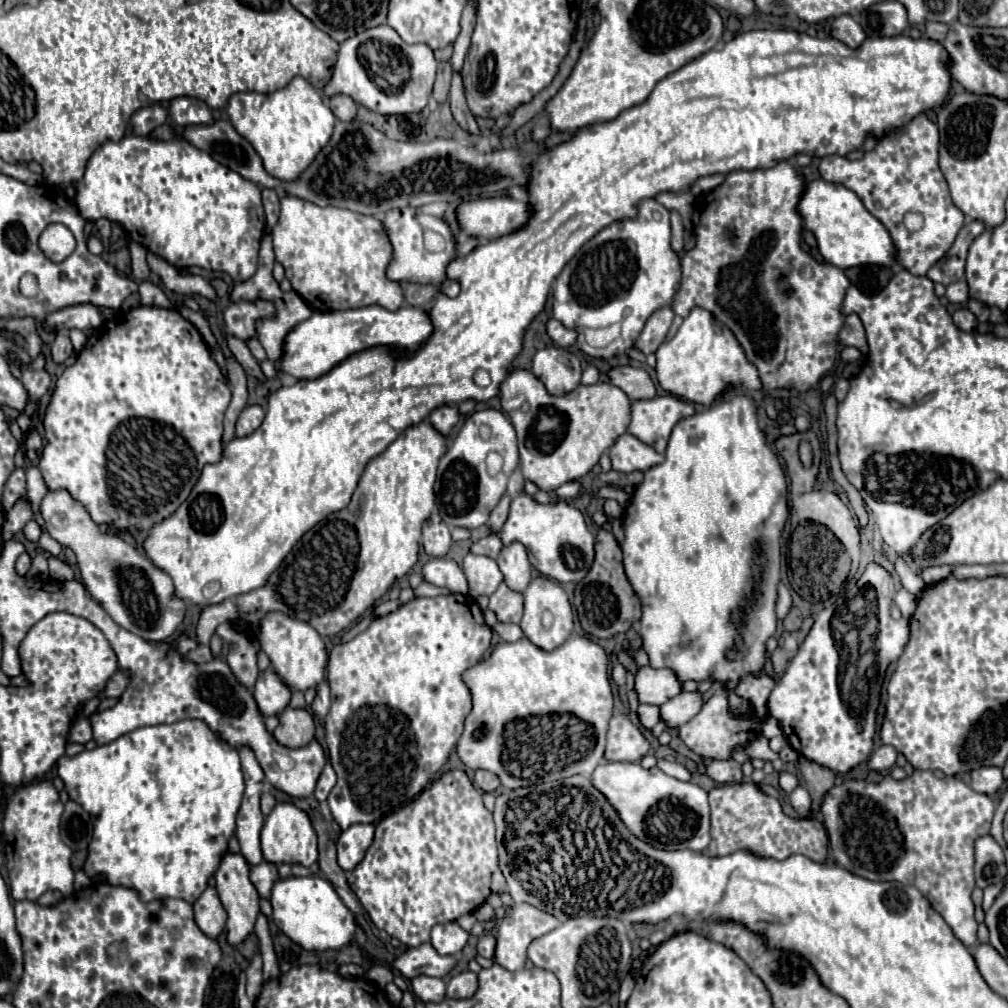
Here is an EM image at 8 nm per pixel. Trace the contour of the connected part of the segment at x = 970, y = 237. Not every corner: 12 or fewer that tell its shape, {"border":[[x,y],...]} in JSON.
{"border":[[973,220],[961,228],[947,254],[927,272],[939,284],[963,280],[971,242],[985,230]]}

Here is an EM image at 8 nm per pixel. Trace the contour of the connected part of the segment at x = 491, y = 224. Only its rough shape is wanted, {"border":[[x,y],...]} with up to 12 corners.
{"border":[[499,198],[461,202],[461,232],[479,242],[527,224],[525,202]]}

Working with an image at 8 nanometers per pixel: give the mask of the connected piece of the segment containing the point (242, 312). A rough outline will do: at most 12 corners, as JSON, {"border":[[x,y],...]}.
{"border":[[237,302],[223,312],[225,330],[255,336],[255,320],[273,316],[271,302]]}

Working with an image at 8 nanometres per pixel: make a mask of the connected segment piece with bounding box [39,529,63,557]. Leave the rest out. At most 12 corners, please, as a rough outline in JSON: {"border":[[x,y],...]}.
{"border":[[46,529],[39,539],[41,548],[57,557],[63,549]]}

